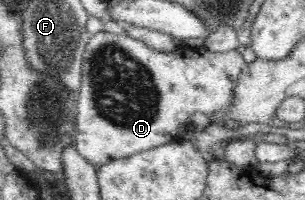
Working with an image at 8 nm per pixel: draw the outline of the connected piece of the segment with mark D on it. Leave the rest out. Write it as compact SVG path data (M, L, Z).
M99 31L90 37L83 55L83 77L79 109L76 113L76 148L91 164L104 166L110 161L141 153L167 145L167 142L182 140L182 127L195 132L191 117L203 113L209 118L209 125L222 125L219 113L226 114L234 102L234 91L239 83L240 73L246 63L242 49L228 53L211 53L204 49L191 49L185 46L175 53L157 52L143 44L141 40L125 33Z

